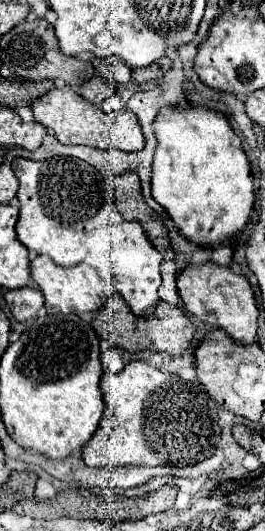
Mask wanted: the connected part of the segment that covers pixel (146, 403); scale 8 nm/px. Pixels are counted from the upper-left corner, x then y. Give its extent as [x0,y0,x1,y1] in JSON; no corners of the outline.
[82,361,220,467]

